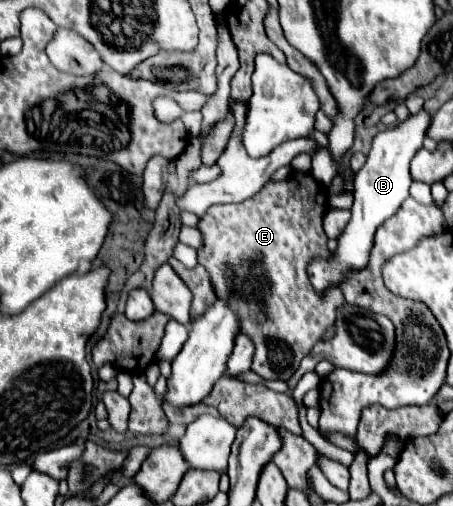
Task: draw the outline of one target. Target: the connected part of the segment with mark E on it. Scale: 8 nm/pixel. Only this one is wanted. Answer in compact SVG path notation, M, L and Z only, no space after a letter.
M291 170L285 180L269 182L255 196L229 206L211 206L199 220L197 228L203 234L203 246L197 248L199 264L209 272L213 290L219 300L225 300L237 316L241 316L241 334L249 336L255 346L251 370L263 378L287 380L299 366L301 358L311 352L317 340L323 338L327 328L335 322L335 308L343 304L339 288L317 296L309 288L309 276L305 276L305 264L313 256L329 256L327 236L323 230L323 216L327 212L327 190L309 172Z

